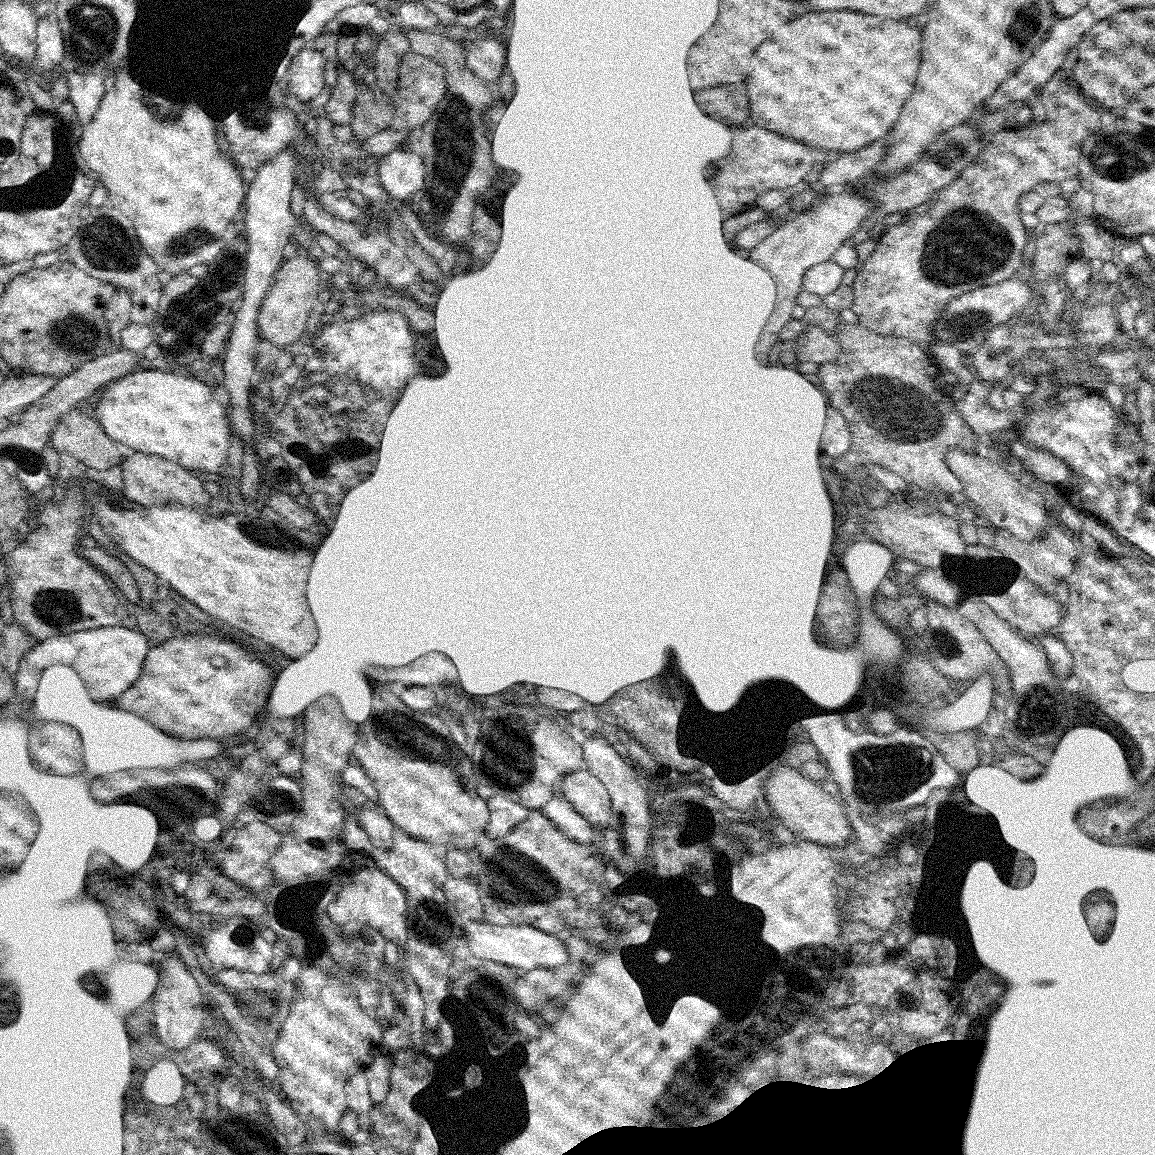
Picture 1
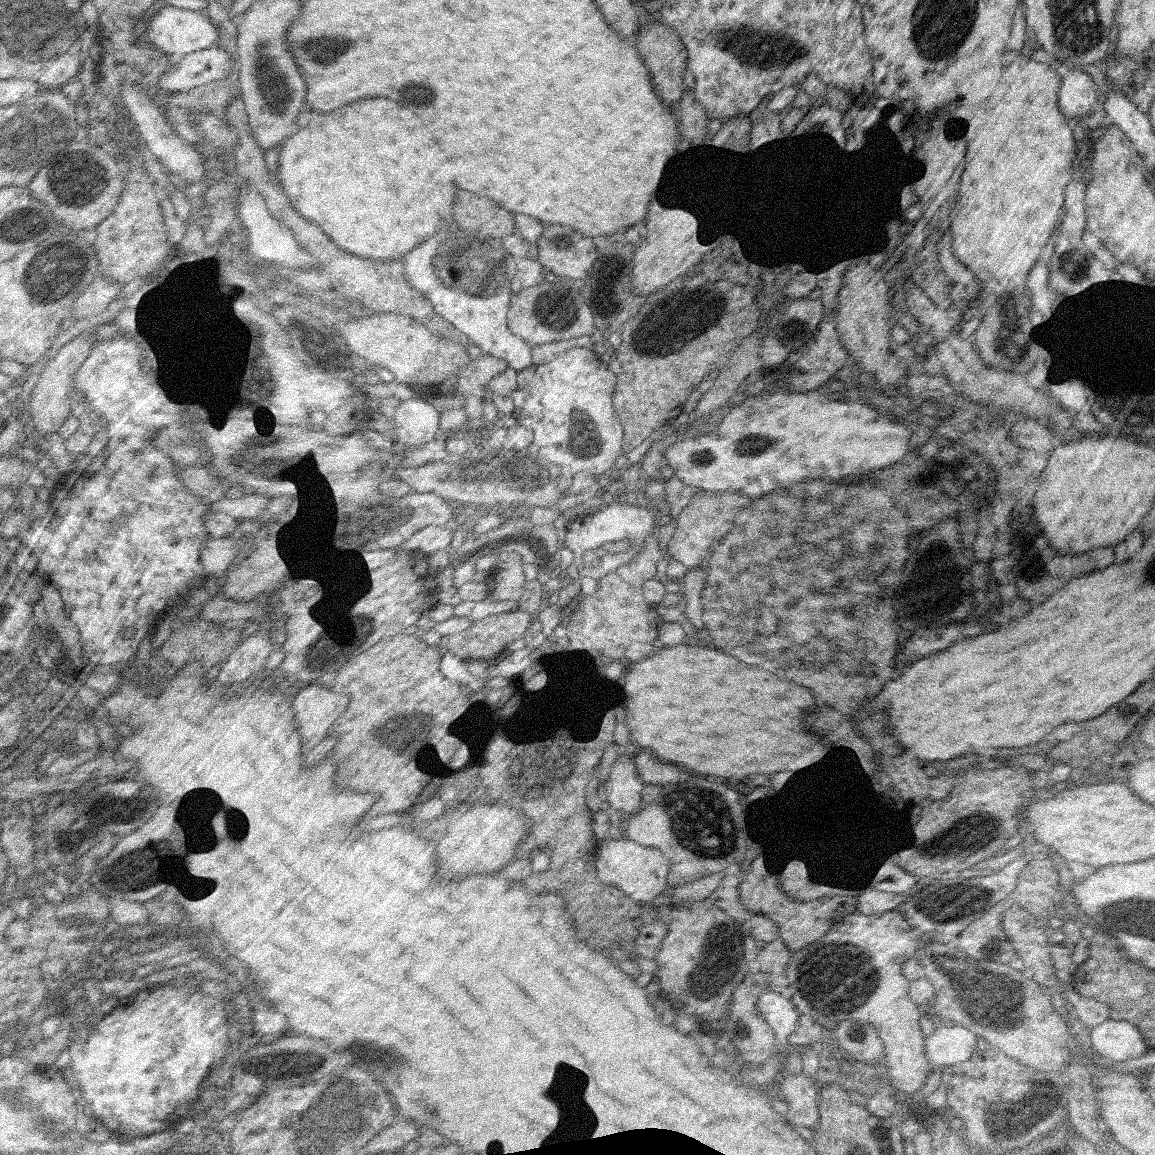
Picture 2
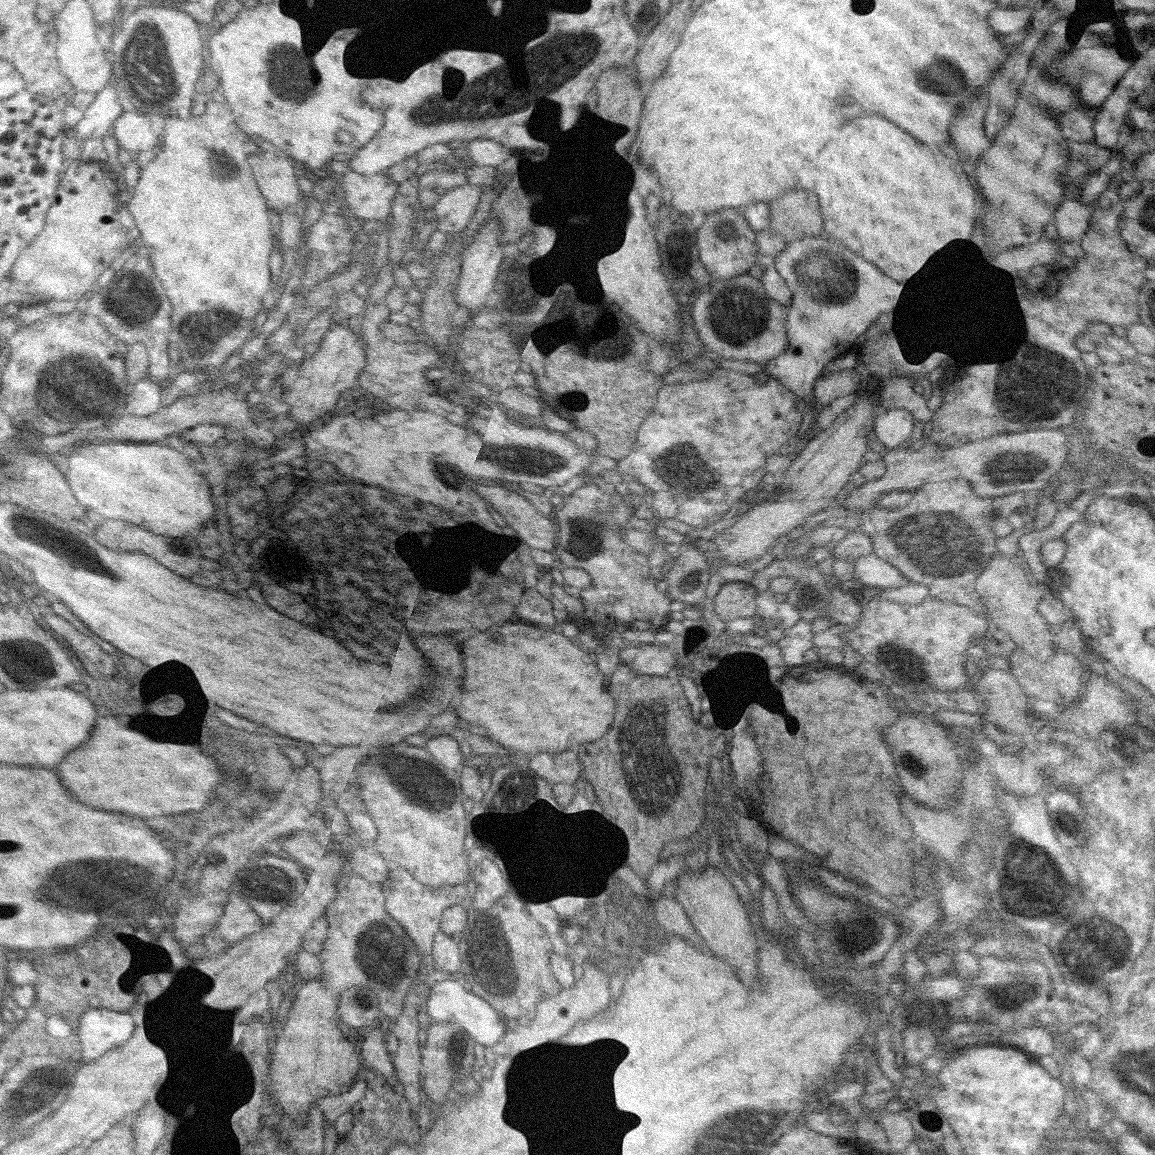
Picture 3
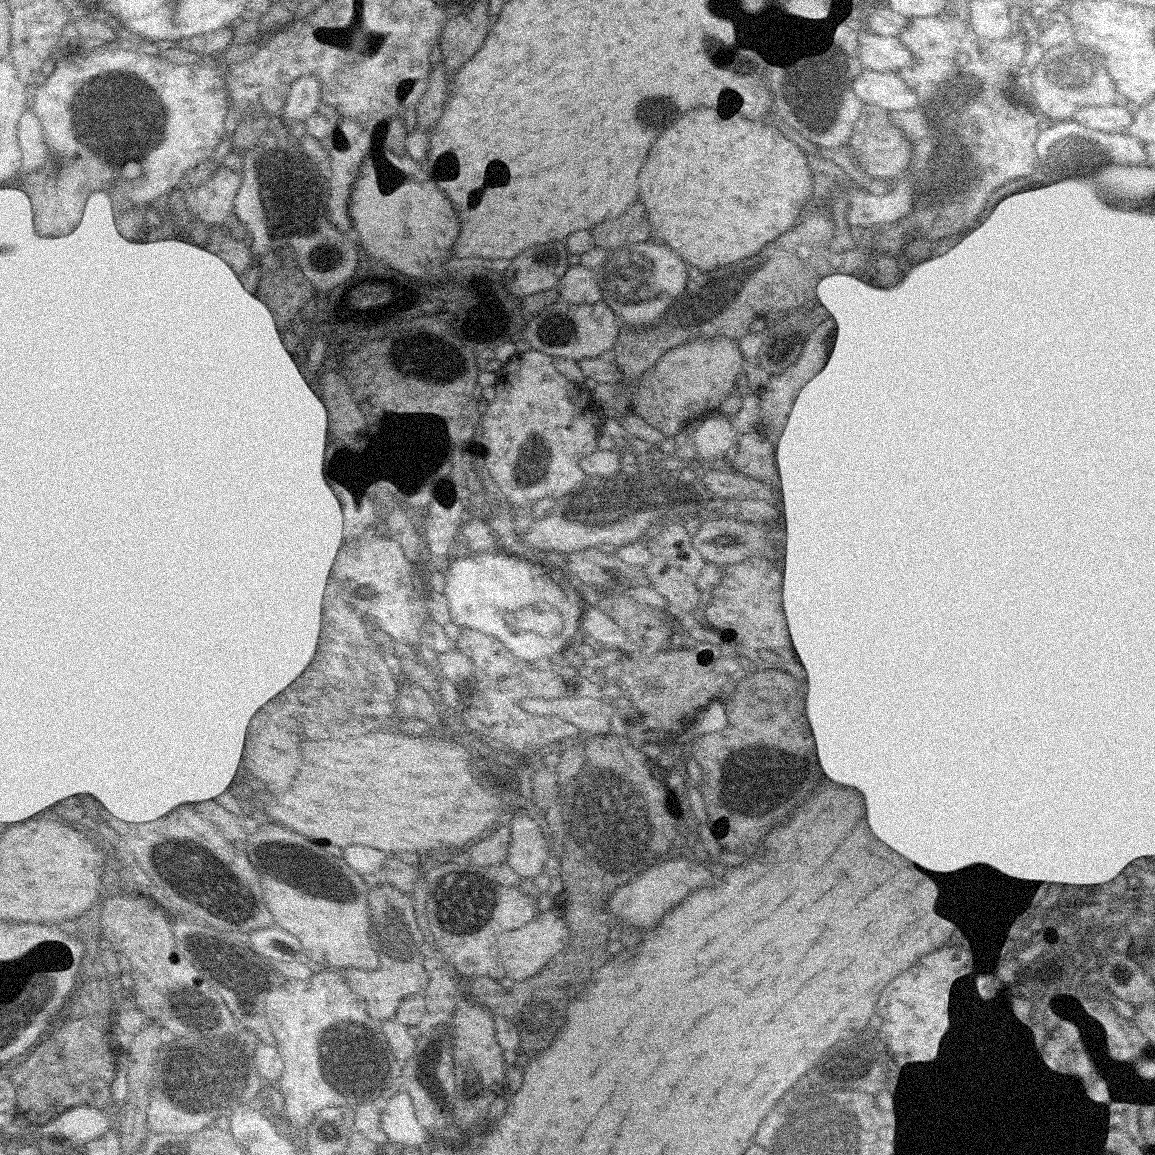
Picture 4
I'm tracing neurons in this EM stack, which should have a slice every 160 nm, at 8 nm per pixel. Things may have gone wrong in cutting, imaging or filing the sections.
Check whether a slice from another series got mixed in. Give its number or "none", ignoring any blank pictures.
none

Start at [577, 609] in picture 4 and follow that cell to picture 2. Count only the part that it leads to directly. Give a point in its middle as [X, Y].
[591, 531]

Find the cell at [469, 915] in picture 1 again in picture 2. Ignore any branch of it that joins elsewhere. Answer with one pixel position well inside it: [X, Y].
[773, 957]

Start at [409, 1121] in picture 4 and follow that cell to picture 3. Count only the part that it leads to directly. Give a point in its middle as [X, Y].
[448, 1003]

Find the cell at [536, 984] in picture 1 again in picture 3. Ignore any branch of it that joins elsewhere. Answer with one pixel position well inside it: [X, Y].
[551, 1020]

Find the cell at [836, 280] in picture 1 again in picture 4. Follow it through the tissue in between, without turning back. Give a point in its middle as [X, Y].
[713, 437]

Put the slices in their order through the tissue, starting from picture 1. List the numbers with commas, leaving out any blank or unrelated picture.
1, 3, 2, 4

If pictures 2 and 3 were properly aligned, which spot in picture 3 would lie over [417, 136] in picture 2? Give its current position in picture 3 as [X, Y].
[837, 143]

